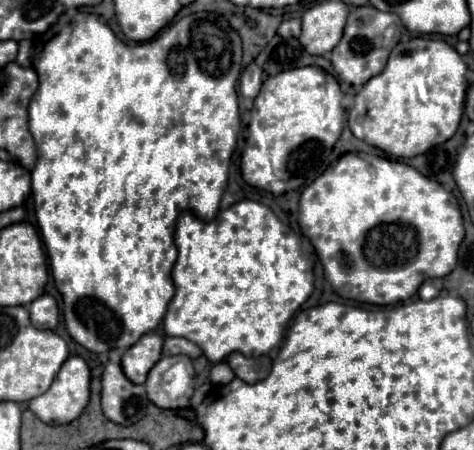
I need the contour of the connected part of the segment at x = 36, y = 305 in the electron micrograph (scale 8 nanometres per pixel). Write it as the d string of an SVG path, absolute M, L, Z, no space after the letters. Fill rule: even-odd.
M42 295L36 301L32 301L28 305L30 311L30 319L32 325L38 329L56 329L58 321L60 321L60 311L58 311L58 303L52 295Z

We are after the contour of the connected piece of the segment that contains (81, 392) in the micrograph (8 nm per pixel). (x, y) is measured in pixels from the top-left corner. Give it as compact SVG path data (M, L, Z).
M72 355L60 367L60 371L58 371L56 379L52 381L50 389L46 393L38 395L36 399L32 399L28 403L28 407L44 423L64 425L64 423L74 421L84 411L84 407L88 405L88 401L90 401L90 367L88 367L88 363L82 357Z

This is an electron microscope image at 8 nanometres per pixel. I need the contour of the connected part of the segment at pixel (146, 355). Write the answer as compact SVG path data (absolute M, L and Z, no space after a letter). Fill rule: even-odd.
M156 333L142 335L132 347L128 347L122 355L122 371L132 379L132 383L144 383L148 371L154 363L162 357L162 343L164 339Z

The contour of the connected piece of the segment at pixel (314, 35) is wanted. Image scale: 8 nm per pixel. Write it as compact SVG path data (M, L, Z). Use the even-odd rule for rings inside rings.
M324 1L302 15L300 43L310 55L324 55L340 41L348 5L344 1Z

